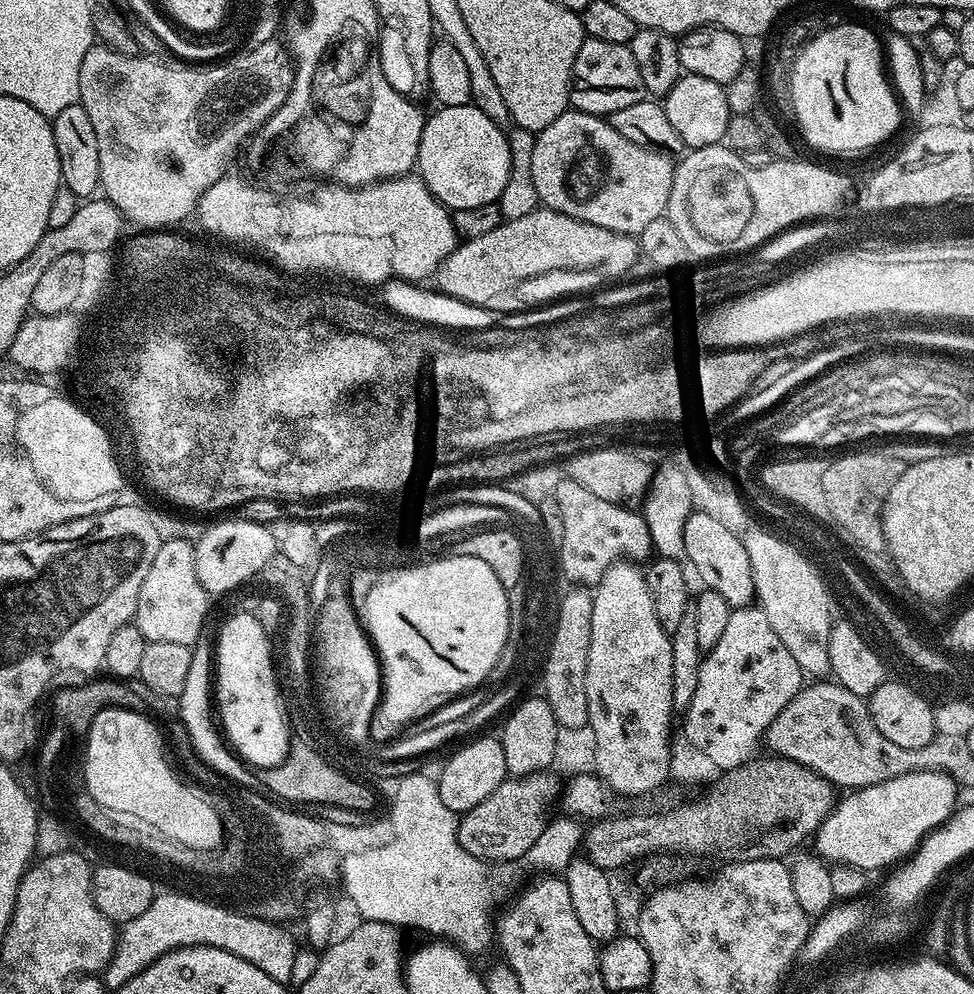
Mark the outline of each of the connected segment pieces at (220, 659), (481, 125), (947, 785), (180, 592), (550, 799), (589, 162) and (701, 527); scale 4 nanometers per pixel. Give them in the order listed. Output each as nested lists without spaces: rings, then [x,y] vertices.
[[[248,610],[221,623],[214,645],[214,700],[217,705],[220,703],[218,720],[223,735],[240,760],[247,762],[253,769],[276,767],[283,763],[289,746],[289,720],[280,688],[273,683],[272,672],[268,672],[268,648],[264,648],[264,632],[256,628],[256,620],[253,620]]]
[[[471,102],[437,109],[425,119],[422,142],[418,146],[416,168],[420,179],[430,194],[449,210],[497,203],[511,170],[505,129]]]
[[[944,772],[902,774],[901,777],[890,778],[889,781],[849,791],[845,795],[848,797],[845,800],[843,797],[833,807],[831,814],[824,819],[822,826],[817,830],[814,837],[815,855],[829,865],[849,864],[869,874],[875,873],[875,868],[891,869],[897,862],[910,857],[929,832],[947,823],[949,816],[958,808],[956,792],[958,792],[957,783]]]
[[[166,541],[161,543],[158,554],[154,554],[154,562],[150,562],[150,574],[146,574],[146,582],[142,582],[134,623],[138,630],[142,630],[147,641],[193,645],[210,611],[208,600],[209,592],[202,586],[202,582],[198,582],[193,542]]]
[[[554,772],[508,777],[486,801],[461,815],[457,823],[459,844],[468,853],[487,863],[512,862],[527,857],[548,823],[548,810],[559,799],[562,782]]]
[[[575,110],[563,112],[554,118],[554,122],[535,133],[535,137],[530,169],[537,198],[543,207],[553,208],[562,214],[570,214],[570,218],[578,218],[582,222],[590,222],[594,226],[602,226],[627,236],[636,236],[654,218],[665,215],[670,186],[676,173],[676,164],[669,153],[637,146],[627,138],[622,138],[622,134],[618,134],[618,130],[614,130],[605,117]]]
[[[692,510],[685,522],[685,552],[691,571],[700,575],[703,587],[709,592],[722,594],[733,609],[751,605],[757,599],[754,574],[751,573],[750,555],[739,535],[726,530],[710,514]]]

